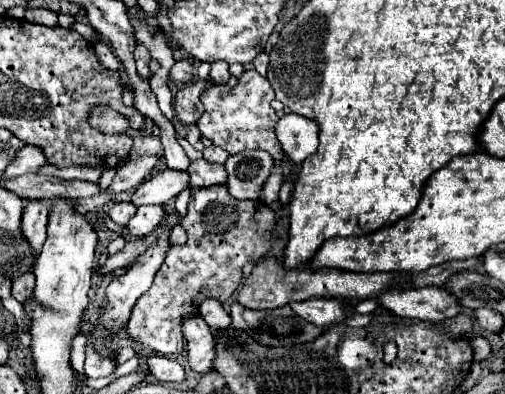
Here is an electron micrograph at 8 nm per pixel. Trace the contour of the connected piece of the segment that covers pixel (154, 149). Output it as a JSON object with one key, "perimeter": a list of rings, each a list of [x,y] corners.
{"perimeter":[[[134,129],[132,137],[134,137],[134,145],[132,145],[132,153],[130,153],[132,161],[136,161],[142,155],[156,155],[158,159],[164,157],[164,147],[160,143],[160,137],[148,135],[140,129]]]}

